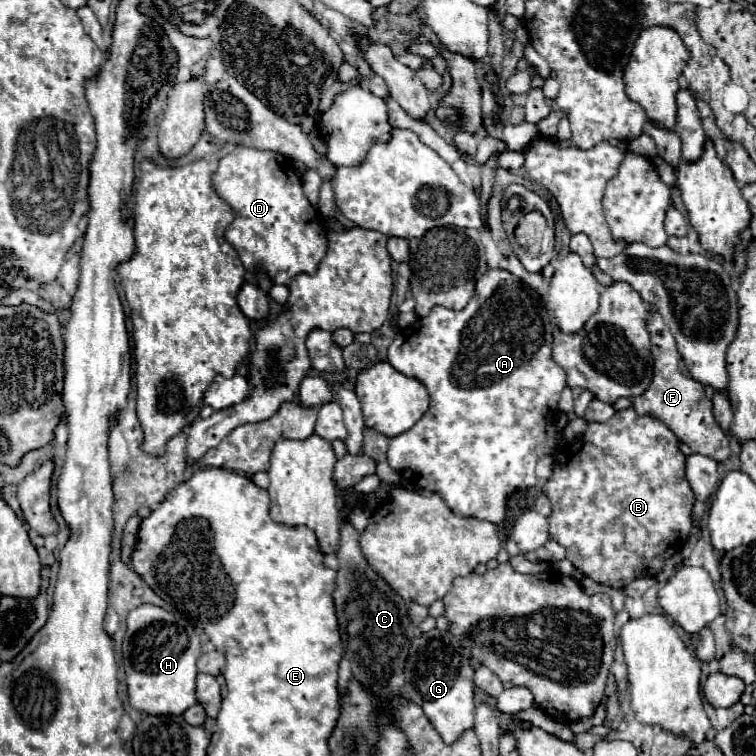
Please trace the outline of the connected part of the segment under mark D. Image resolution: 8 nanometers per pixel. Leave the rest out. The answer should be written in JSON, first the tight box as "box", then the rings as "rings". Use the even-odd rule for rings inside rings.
{"box":[211,145,327,287],"rings":[[[237,145],[229,155],[219,159],[211,181],[215,193],[235,213],[225,239],[237,249],[247,271],[257,273],[263,269],[271,283],[285,287],[289,287],[295,275],[313,275],[317,271],[319,261],[327,253],[327,231],[315,221],[319,219],[319,211],[307,201],[301,189],[301,177],[295,175],[289,157]]]}

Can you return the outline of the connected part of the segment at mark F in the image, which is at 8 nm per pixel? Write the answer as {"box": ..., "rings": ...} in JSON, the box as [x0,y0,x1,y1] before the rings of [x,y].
{"box":[633,307,731,461],"rings":[[[649,307],[647,329],[651,335],[651,355],[653,355],[653,381],[645,393],[633,397],[633,409],[639,415],[649,415],[663,425],[667,425],[675,437],[691,447],[693,453],[701,453],[713,457],[715,461],[725,461],[731,453],[727,433],[713,419],[711,399],[705,395],[705,387],[691,377],[685,377],[679,371],[679,351],[675,347],[675,339],[667,329],[665,321],[659,317],[655,307]]]}

